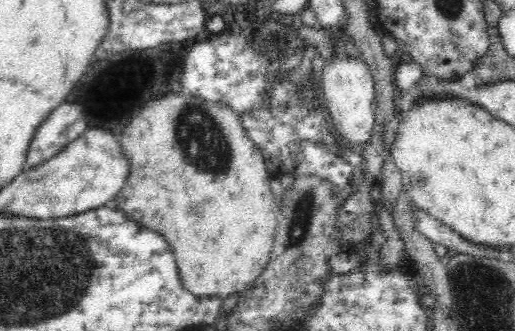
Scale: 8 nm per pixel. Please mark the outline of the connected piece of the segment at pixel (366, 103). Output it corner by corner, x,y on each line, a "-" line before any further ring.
347,55
346,59
331,60
323,68
319,82
320,99
325,99
325,107
333,119
335,131
339,133
339,137
349,139
349,143
365,147
369,144
365,139
370,139
374,131
375,110
377,110
374,87
371,70
362,58

